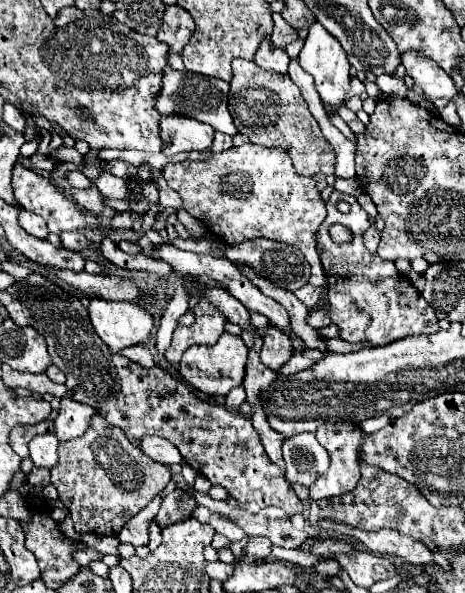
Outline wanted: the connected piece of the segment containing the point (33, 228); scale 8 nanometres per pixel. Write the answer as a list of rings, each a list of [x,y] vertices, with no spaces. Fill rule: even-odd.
[[[20,211],[20,227],[22,227],[26,233],[30,233],[32,237],[38,237],[38,239],[46,239],[46,237],[48,237],[46,223],[42,221],[42,217],[36,217],[34,213]]]

